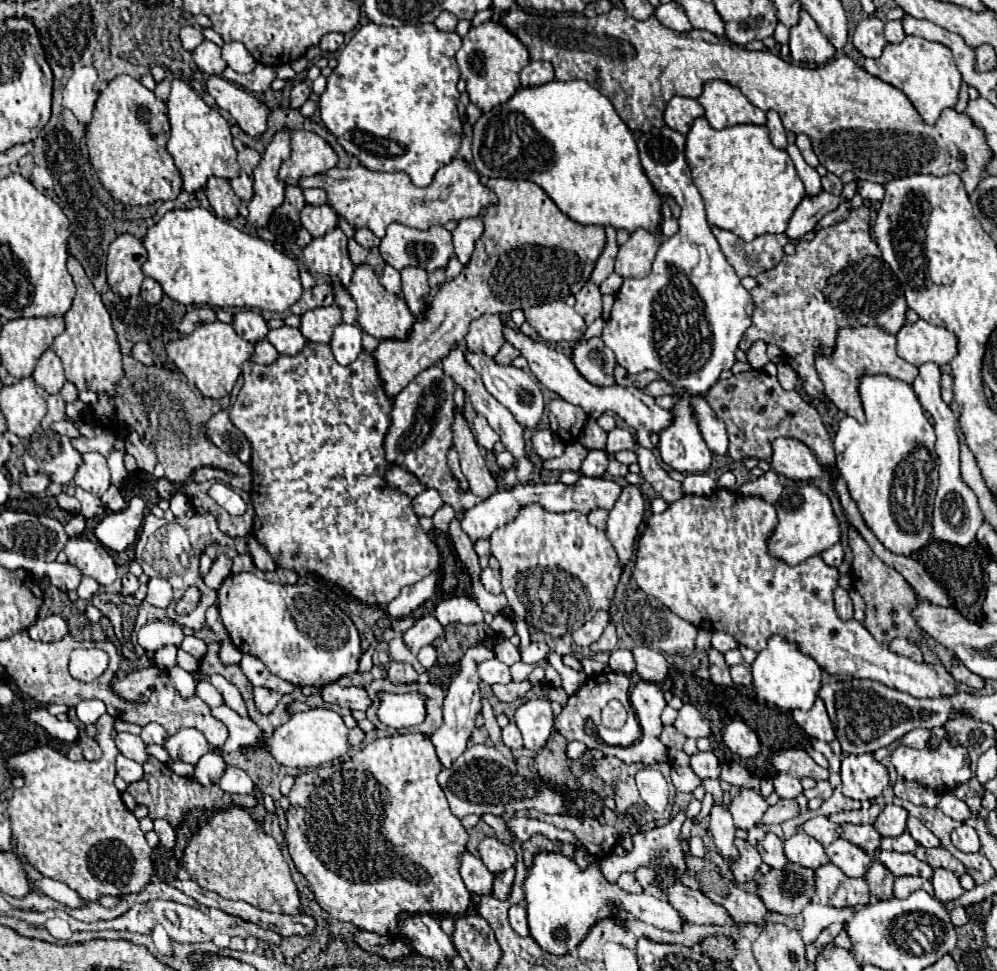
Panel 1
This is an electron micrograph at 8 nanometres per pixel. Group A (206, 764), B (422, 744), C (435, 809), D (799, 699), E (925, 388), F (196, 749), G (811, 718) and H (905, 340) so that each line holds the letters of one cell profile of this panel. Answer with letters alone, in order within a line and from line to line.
A
B C
D
E
F
G
H

